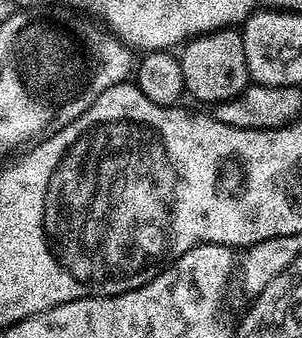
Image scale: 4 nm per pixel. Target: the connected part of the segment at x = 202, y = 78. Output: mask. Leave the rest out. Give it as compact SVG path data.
M220 28L217 32L195 36L179 49L178 55L182 66L185 93L209 106L234 98L250 83L244 37L236 28Z

